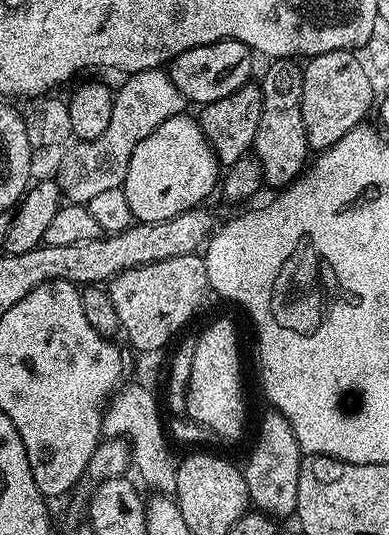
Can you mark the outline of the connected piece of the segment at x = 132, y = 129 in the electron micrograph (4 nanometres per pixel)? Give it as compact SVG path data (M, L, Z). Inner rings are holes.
M164 68L139 71L122 81L125 82L121 90L117 89L113 98L111 121L107 129L98 138L78 140L74 149L64 154L55 180L66 202L87 203L102 191L122 188L135 147L139 147L139 143L143 143L143 139L147 139L147 135L151 135L159 123L167 123L167 119L186 112L187 102L183 91L175 87Z

